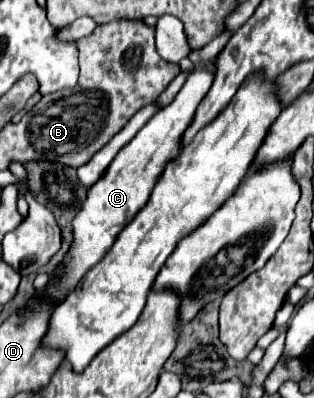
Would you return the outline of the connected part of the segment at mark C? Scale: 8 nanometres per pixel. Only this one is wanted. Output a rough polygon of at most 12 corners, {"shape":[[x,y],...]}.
{"shape":[[193,69],[117,153],[73,219],[61,283],[109,251],[179,155],[211,89]]}

